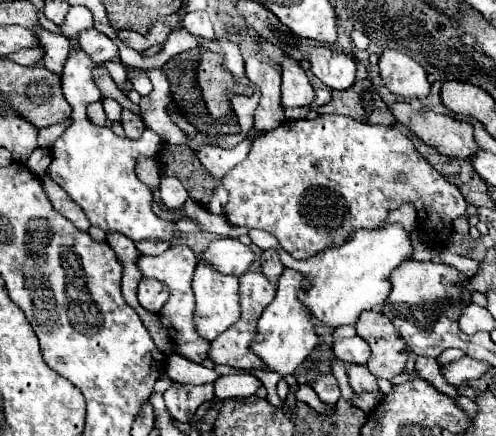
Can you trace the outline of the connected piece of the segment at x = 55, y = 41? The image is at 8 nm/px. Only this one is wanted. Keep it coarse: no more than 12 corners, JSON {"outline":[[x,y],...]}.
{"outline":[[42,26],[36,36],[46,50],[44,66],[62,72],[70,40]]}

